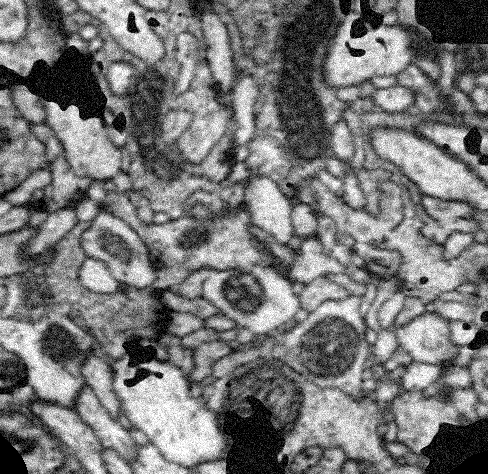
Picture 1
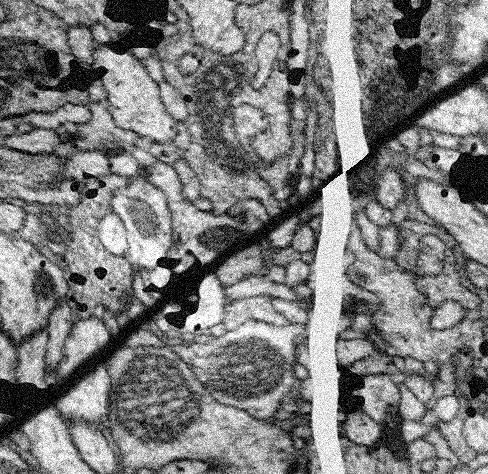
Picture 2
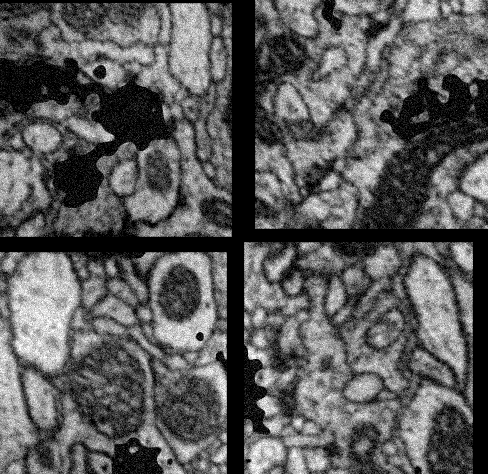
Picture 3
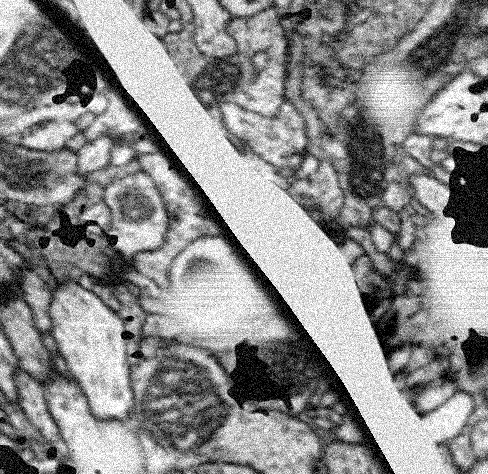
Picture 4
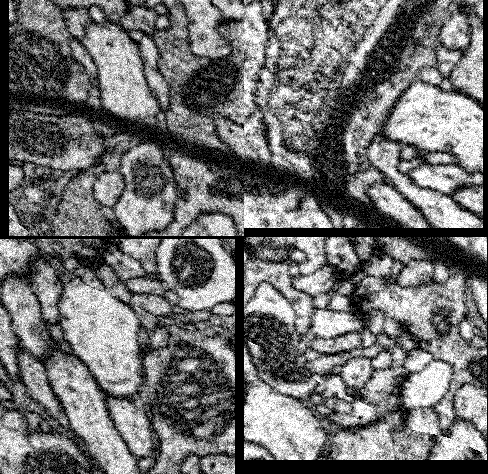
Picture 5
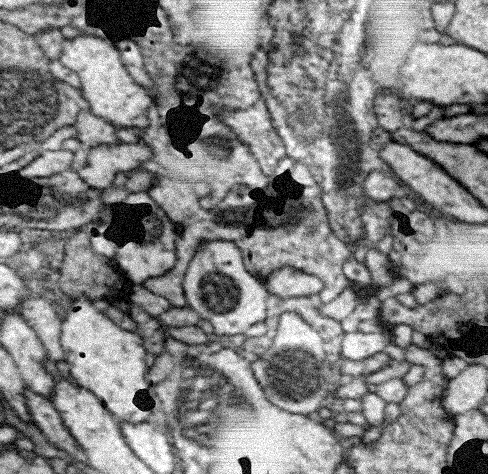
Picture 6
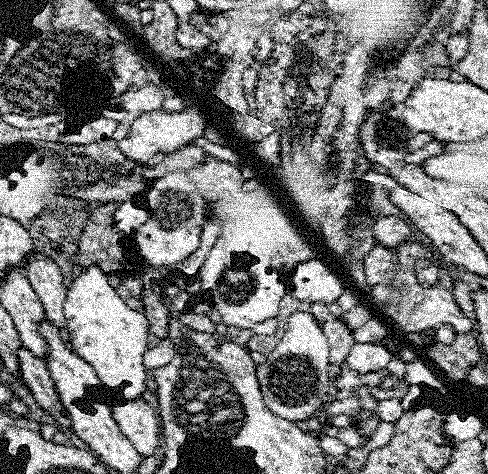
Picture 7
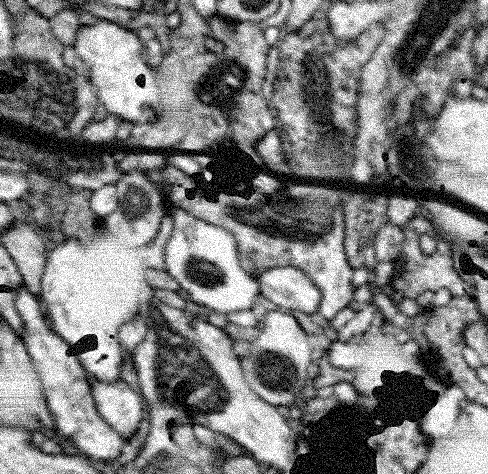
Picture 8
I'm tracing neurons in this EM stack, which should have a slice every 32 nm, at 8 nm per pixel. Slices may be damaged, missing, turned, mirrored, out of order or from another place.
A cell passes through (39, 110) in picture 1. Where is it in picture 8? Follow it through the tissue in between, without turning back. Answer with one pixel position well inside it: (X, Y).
(67, 25)

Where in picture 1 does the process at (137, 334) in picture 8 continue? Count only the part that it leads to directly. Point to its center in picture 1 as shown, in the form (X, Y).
(331, 346)

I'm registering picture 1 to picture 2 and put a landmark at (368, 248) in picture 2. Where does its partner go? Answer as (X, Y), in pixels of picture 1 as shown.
(341, 210)

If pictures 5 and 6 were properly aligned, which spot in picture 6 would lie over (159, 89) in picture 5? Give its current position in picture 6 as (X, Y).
(148, 87)

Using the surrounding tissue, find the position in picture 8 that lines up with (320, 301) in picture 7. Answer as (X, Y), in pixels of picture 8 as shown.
(300, 307)

